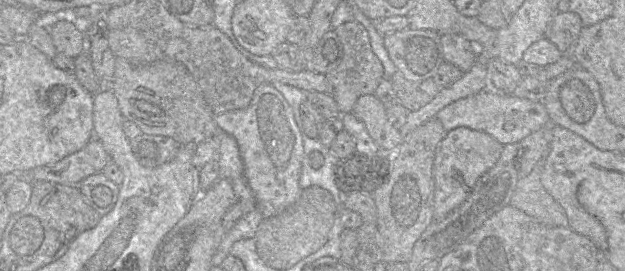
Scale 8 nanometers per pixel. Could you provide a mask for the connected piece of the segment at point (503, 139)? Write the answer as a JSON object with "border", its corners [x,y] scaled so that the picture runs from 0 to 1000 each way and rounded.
{"border":[[[789,325],[738,362],[706,402],[698,435],[717,487],[731,469],[749,469],[778,487],[805,535],[830,528],[853,487],[880,465],[880,435],[867,376],[854,376],[808,347]]]}

